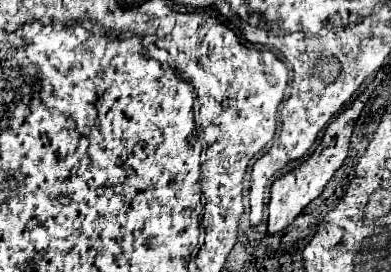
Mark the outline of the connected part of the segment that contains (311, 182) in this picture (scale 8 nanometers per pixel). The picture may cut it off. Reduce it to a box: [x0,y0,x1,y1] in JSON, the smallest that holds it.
[269,95,367,234]

